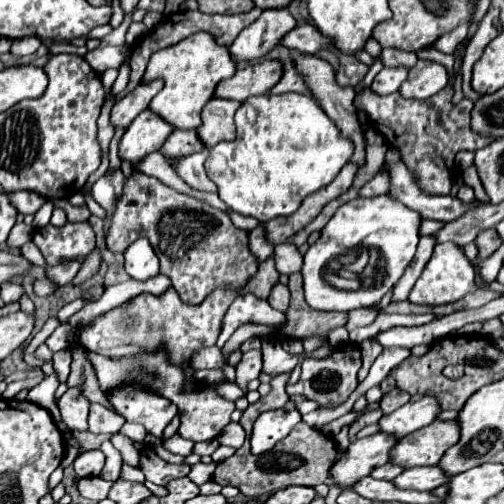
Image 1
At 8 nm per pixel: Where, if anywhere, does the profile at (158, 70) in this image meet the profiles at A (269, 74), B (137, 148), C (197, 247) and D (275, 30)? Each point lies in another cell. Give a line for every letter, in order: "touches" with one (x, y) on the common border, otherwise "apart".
A: touches (222, 80)
B: touches (160, 117)
C: apart
D: touches (232, 57)

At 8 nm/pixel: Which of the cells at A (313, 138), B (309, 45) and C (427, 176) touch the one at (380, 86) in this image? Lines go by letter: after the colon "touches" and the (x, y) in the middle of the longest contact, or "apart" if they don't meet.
A: apart
B: apart
C: touches (383, 94)

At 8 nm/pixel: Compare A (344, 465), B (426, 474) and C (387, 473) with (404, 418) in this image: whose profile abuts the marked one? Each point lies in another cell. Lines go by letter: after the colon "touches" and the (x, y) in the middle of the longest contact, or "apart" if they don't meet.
A: touches (389, 435)
B: apart
C: apart

